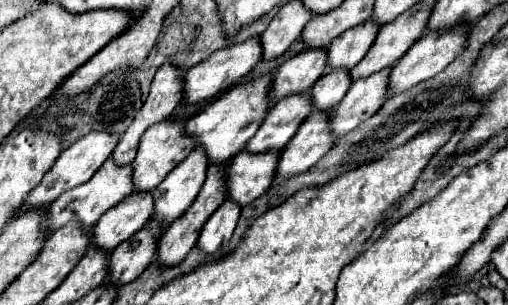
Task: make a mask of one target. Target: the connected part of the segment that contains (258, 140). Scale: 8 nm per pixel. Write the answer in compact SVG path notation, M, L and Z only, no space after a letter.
M308 93L276 101L276 105L270 107L270 113L258 133L246 143L246 151L262 153L270 149L282 149L292 139L292 133L296 133L300 121L304 121L310 111L312 109L308 109Z

